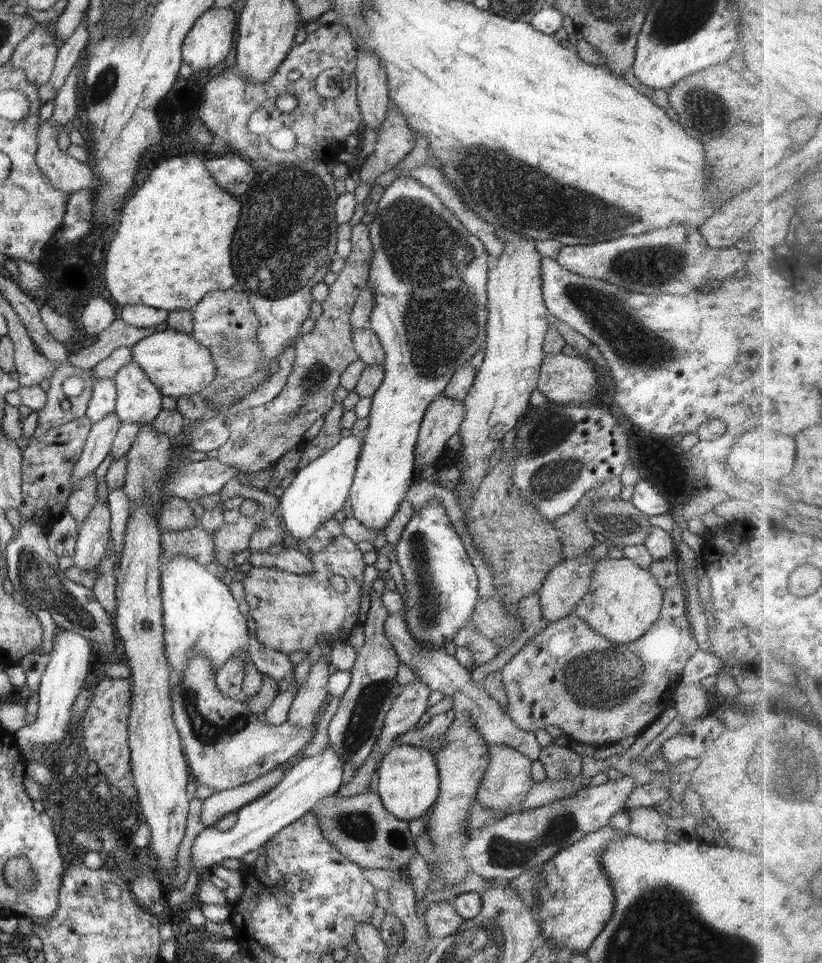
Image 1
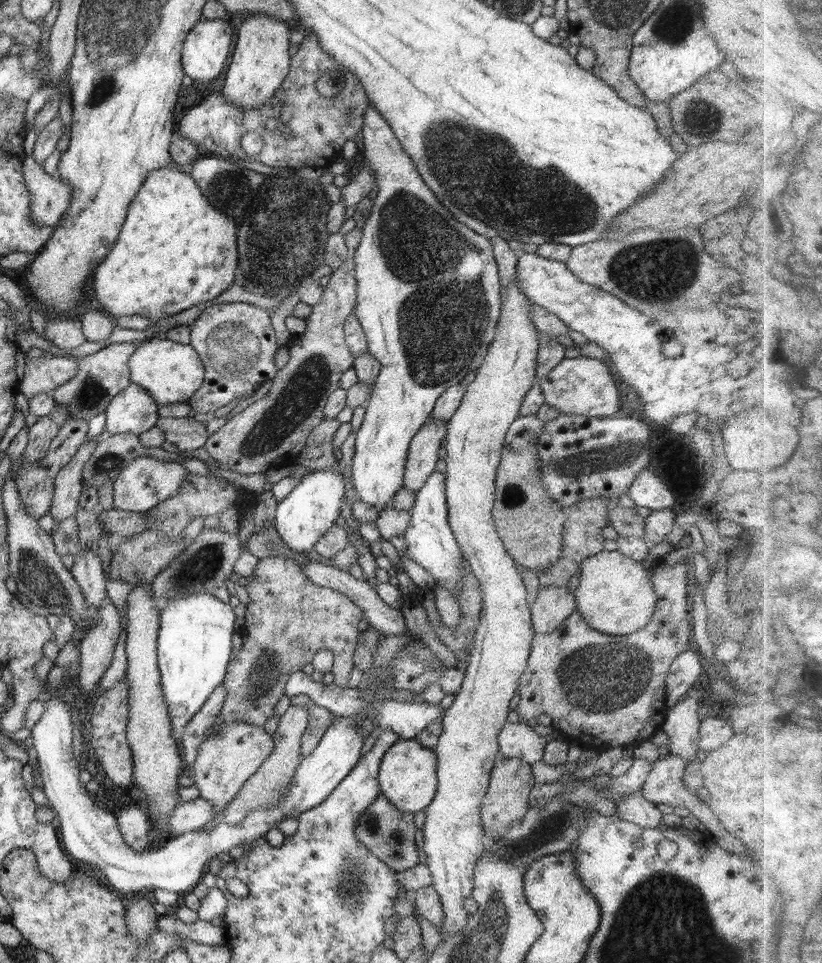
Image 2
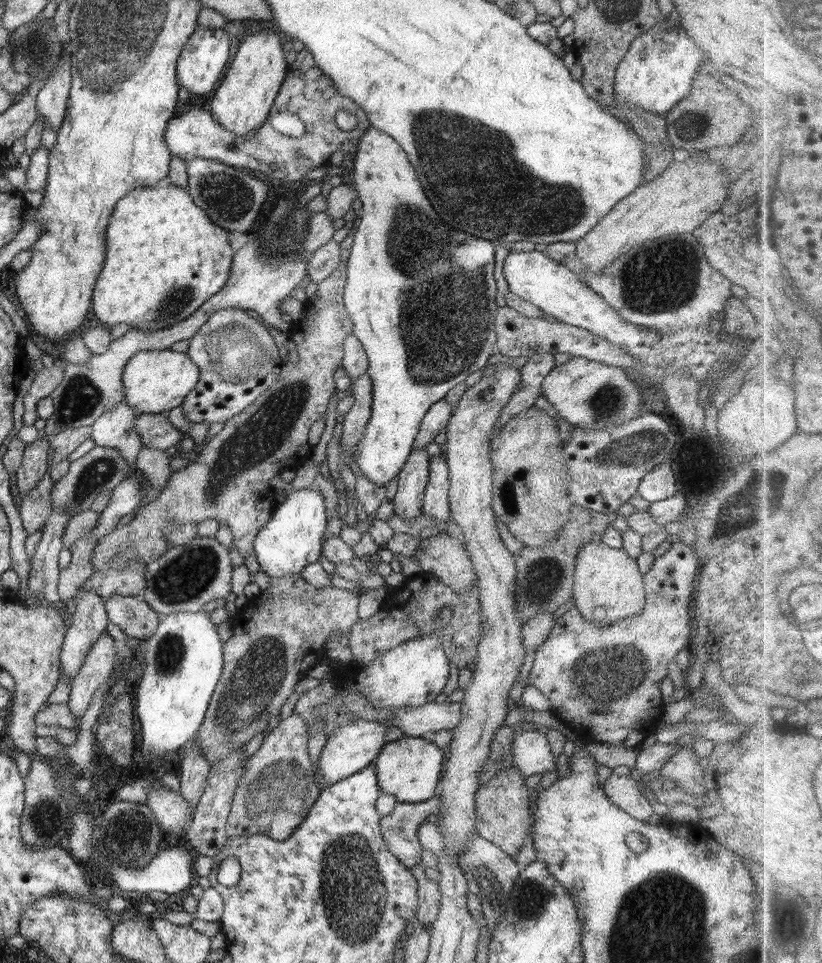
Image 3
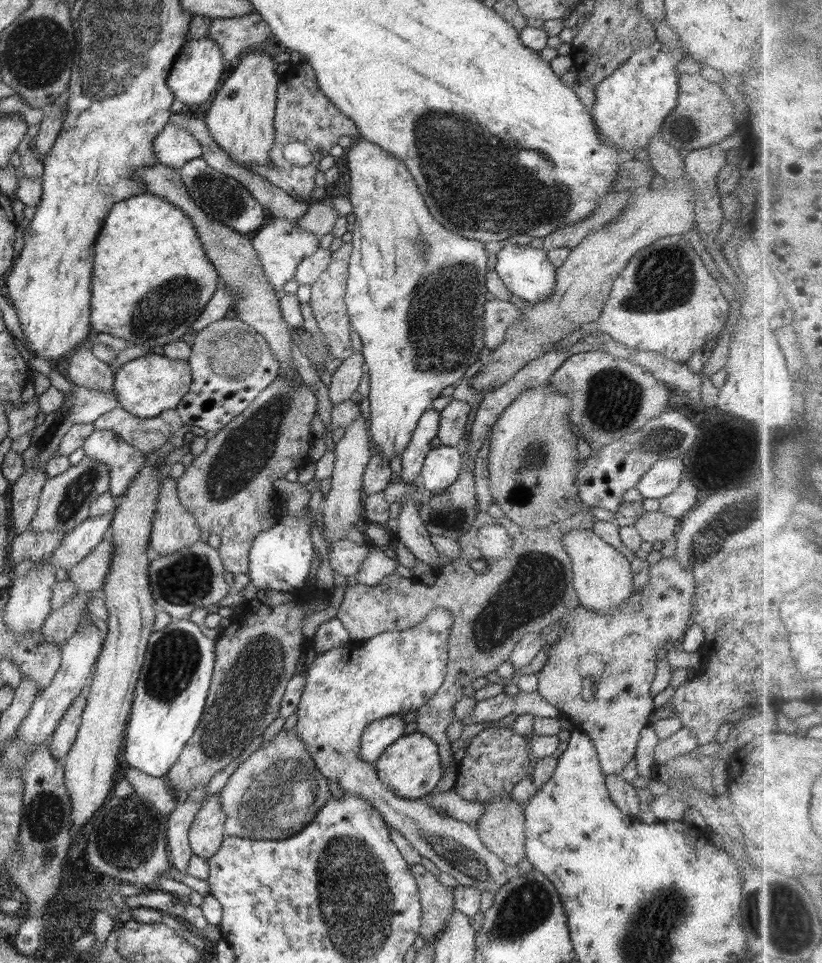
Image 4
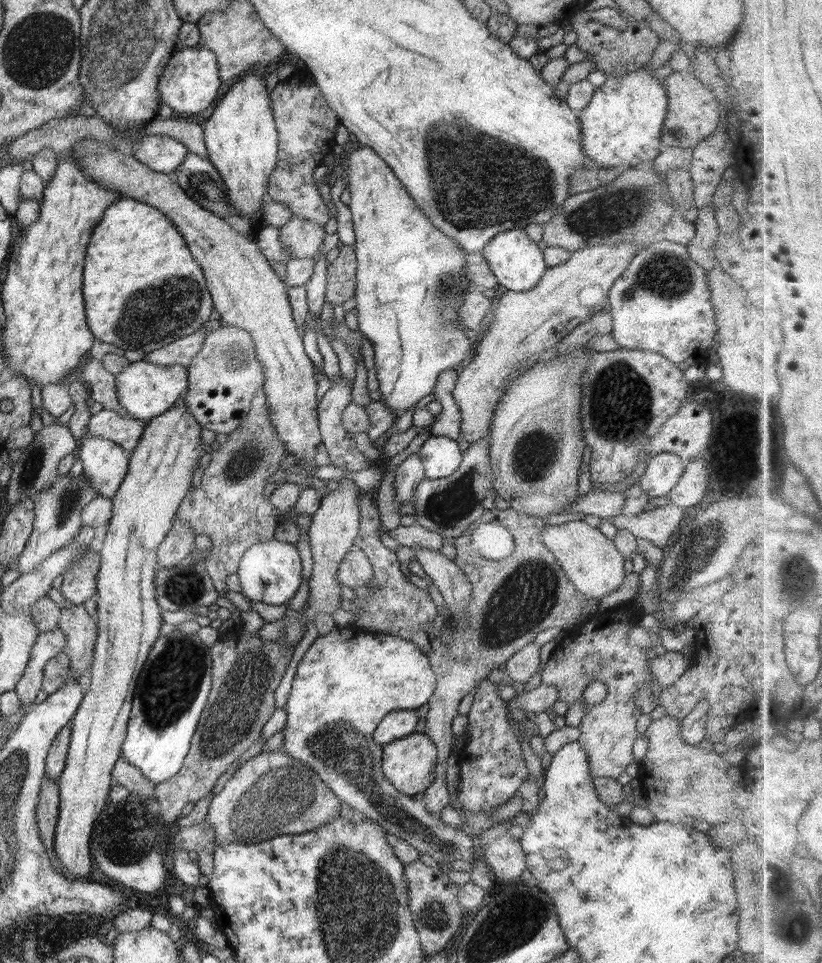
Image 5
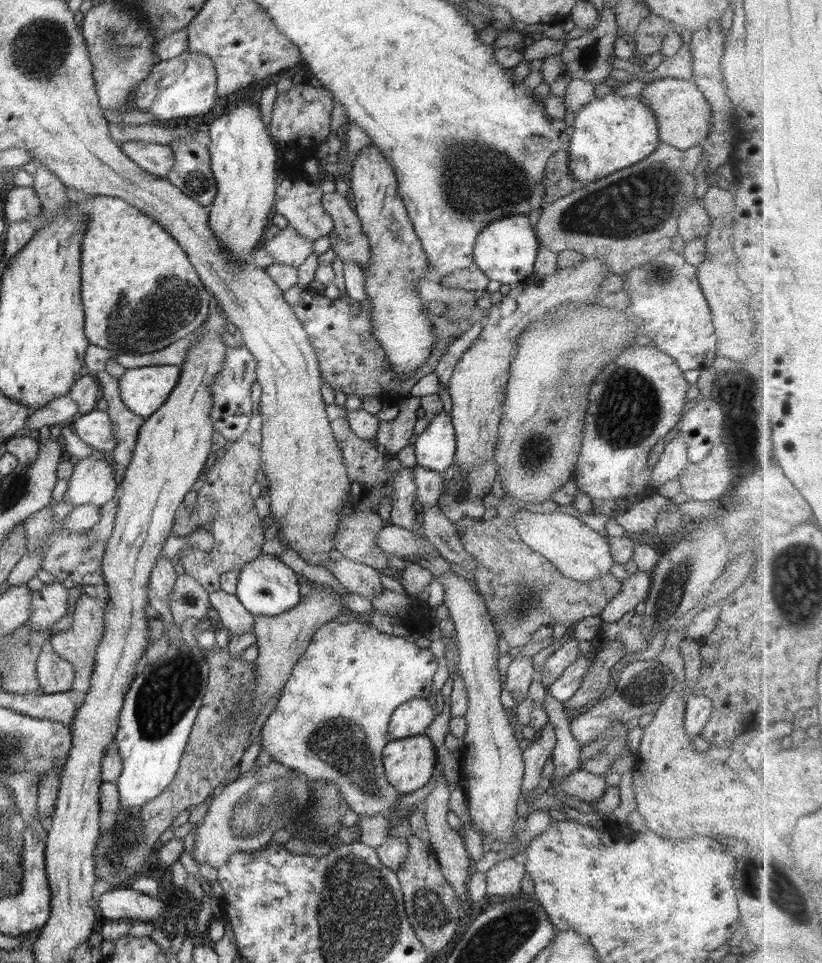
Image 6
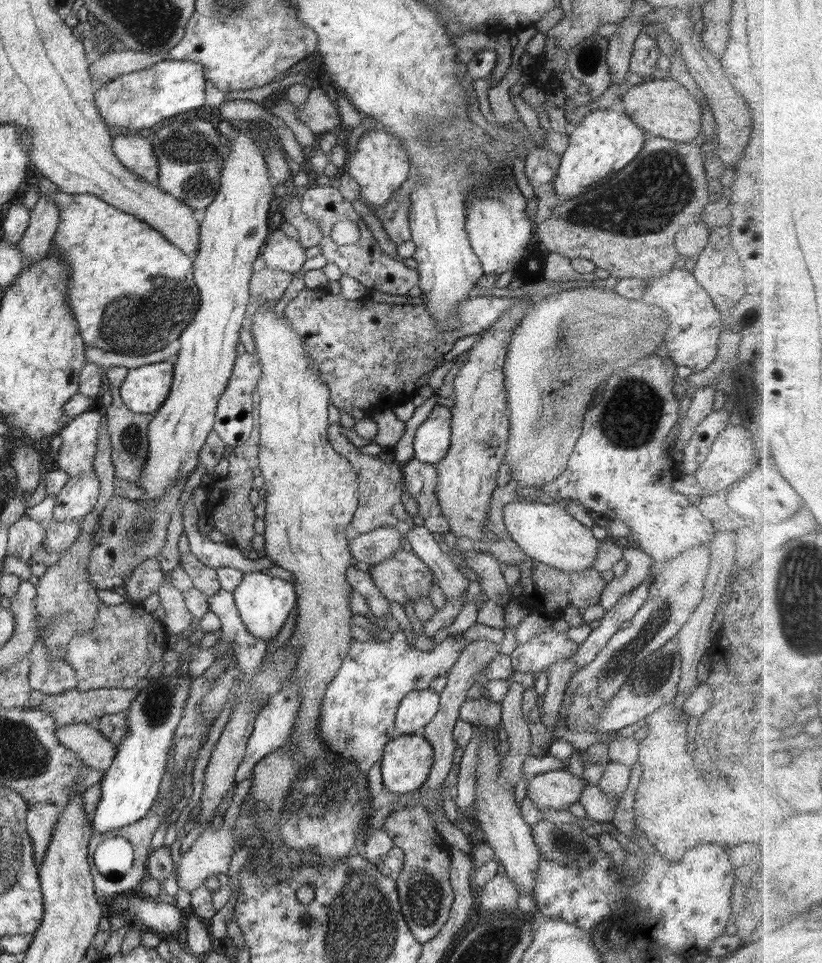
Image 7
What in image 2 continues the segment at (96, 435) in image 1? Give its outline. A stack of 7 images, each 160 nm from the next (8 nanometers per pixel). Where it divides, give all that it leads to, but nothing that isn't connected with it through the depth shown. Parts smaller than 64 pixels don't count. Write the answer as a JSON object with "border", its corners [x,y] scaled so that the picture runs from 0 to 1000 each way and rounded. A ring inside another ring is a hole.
{"border":[[[120,451],[114,457],[103,459],[88,475],[80,484],[77,484],[66,497],[66,513],[62,521],[61,535],[71,543],[83,537],[90,537],[95,531],[95,517],[100,513],[101,496],[100,487],[105,478],[114,469],[117,462],[127,455],[128,451]]]}

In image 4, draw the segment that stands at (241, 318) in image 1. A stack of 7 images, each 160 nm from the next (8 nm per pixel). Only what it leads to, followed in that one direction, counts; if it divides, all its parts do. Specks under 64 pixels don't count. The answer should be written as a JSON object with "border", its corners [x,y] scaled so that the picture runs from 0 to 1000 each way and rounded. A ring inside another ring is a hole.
{"border":[[[270,331],[259,334],[238,346],[227,376],[234,384],[231,405],[213,424],[224,441],[243,442],[253,449],[264,450],[279,438],[292,432],[302,421],[341,388],[341,377],[327,362],[326,354],[292,331]]]}

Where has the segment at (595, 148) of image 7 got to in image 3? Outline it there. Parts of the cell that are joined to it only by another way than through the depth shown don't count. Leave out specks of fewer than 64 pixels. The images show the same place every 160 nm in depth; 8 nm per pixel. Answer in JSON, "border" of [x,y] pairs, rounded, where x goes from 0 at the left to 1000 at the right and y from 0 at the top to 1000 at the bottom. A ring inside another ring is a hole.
{"border":[[[820,9],[813,20],[805,19],[769,44],[748,75],[746,98],[751,106],[777,110],[786,116],[808,120],[839,96],[842,84],[852,75],[849,67],[861,62],[852,58],[854,52],[837,38],[827,20]]]}

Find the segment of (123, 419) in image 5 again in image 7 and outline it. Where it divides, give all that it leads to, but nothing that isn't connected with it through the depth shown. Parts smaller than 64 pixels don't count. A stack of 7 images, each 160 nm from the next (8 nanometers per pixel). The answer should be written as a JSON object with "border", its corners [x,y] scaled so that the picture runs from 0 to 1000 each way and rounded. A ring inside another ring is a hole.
{"border":[[[114,424],[85,435],[73,453],[75,456],[68,482],[85,495],[109,492],[116,488],[113,480],[119,457],[123,429]]]}

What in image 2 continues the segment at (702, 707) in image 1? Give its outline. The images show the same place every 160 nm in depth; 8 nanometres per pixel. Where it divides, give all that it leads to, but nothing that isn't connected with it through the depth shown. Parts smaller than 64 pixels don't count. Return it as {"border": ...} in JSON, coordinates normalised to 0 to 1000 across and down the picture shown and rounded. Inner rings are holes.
{"border":[[[835,724],[825,728],[820,734],[814,735],[804,757],[815,766],[814,780],[835,789],[835,793],[847,789],[849,779],[849,764],[853,749],[849,748],[849,737],[855,732],[842,725]]]}

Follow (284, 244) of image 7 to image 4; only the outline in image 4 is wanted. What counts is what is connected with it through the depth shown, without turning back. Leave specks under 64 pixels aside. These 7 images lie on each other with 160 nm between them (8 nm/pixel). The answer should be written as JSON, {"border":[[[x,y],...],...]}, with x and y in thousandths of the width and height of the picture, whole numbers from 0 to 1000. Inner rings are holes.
{"border":[[[400,201],[392,209],[376,212],[375,218],[361,227],[363,236],[367,240],[382,243],[382,246],[387,246],[387,250],[389,250],[395,243],[405,239],[411,225],[410,220],[404,215],[405,207],[406,204]]]}

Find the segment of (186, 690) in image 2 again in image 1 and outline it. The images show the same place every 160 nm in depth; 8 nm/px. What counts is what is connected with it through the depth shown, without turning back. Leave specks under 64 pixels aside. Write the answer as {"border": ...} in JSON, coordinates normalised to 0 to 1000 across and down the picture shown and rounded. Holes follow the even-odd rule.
{"border":[[[215,575],[209,582],[197,584],[195,609],[201,678],[206,692],[212,696],[210,707],[223,704],[232,677],[252,681],[257,685],[257,696],[264,700],[288,675],[302,676],[311,694],[330,705],[355,706],[356,690],[350,680],[324,673],[314,667],[311,659],[302,659],[299,642],[292,637],[291,625],[280,616],[277,607],[263,599],[259,590]]]}

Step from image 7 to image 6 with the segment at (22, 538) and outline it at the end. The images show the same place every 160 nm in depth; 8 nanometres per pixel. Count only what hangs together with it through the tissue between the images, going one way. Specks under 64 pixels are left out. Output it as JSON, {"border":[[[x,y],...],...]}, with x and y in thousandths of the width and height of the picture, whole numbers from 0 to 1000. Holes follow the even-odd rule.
{"border":[[[136,518],[123,525],[124,538],[122,538],[122,542],[116,544],[113,551],[108,552],[86,552],[83,555],[80,549],[72,551],[63,538],[66,534],[58,526],[39,534],[28,542],[33,573],[43,573],[50,567],[50,590],[61,594],[71,603],[85,600],[92,606],[124,609],[128,606],[123,591],[125,575],[140,545],[144,522],[145,519]]]}

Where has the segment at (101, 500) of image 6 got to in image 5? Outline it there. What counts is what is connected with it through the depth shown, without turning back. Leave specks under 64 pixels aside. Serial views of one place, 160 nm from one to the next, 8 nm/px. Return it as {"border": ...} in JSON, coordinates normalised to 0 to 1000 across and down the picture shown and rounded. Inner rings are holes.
{"border":[[[102,454],[92,472],[100,478],[99,492],[118,515],[136,517],[148,503],[157,483],[157,470],[135,457]]]}

